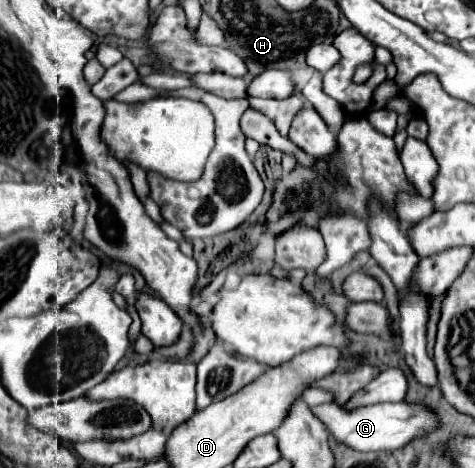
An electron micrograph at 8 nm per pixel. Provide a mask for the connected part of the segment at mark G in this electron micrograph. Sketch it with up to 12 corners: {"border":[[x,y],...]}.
{"border":[[421,406],[311,408],[335,442],[357,452],[397,450],[433,432]]}

